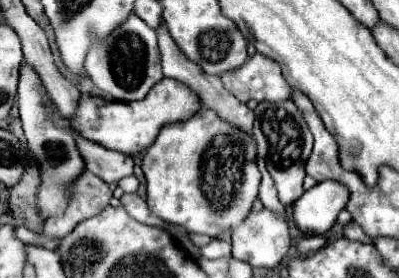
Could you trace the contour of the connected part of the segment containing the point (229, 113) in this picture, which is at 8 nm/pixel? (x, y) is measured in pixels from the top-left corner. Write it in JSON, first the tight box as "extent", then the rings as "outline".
{"extent":[157,21,255,135],"outline":[[[161,21],[161,27],[159,27],[159,31],[157,31],[157,39],[159,39],[163,75],[185,83],[189,89],[193,89],[193,91],[199,95],[199,99],[203,101],[203,105],[205,105],[207,109],[213,109],[221,119],[227,119],[229,123],[235,123],[235,127],[239,127],[241,131],[247,131],[247,133],[251,135],[251,133],[253,133],[253,131],[251,131],[251,129],[253,129],[253,121],[255,121],[253,111],[251,111],[247,105],[243,105],[239,99],[235,99],[235,97],[223,87],[223,83],[221,83],[221,79],[219,79],[217,75],[207,75],[205,71],[201,71],[199,65],[191,63],[191,61],[179,51],[179,47],[177,47],[175,41],[171,39],[171,35],[169,35],[169,31],[167,31],[167,25],[165,25],[163,21]]]}

